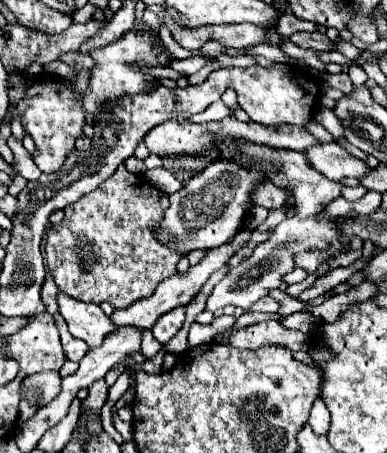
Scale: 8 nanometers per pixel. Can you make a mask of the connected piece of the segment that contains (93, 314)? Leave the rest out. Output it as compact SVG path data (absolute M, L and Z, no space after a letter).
M57 295L59 313L69 325L69 333L75 339L83 339L89 347L99 347L103 339L117 329L117 325L103 313L99 305L79 303L75 299L67 299L67 295Z

